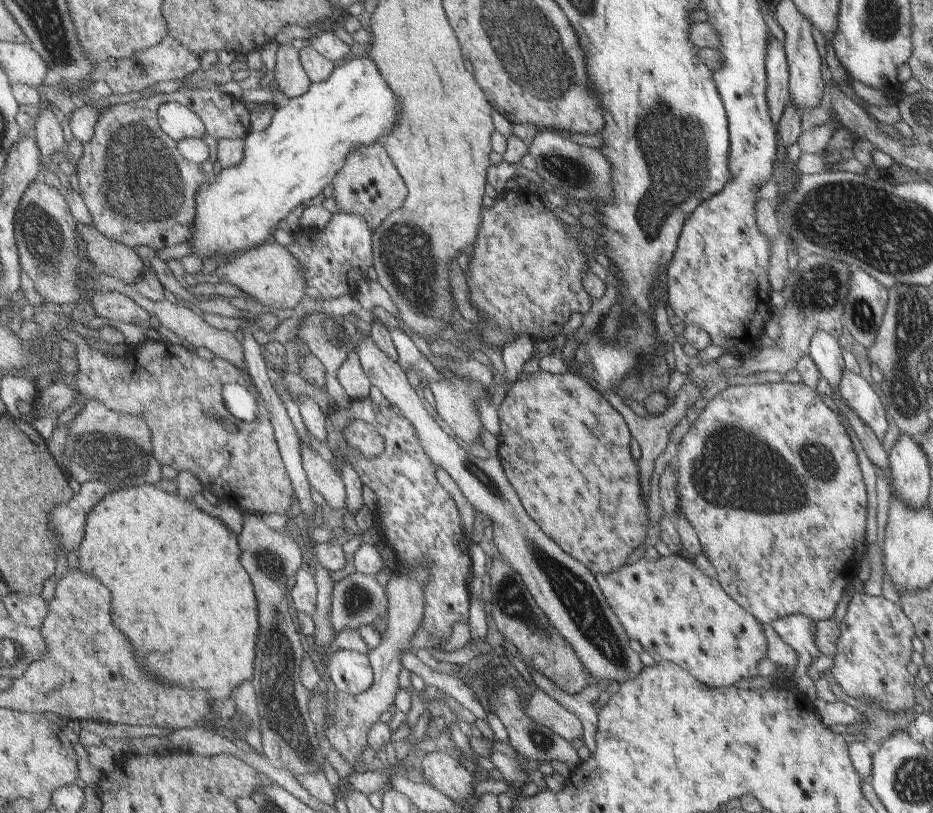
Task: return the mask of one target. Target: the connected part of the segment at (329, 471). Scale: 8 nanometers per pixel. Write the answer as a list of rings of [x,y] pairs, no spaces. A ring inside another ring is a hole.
[[[300,440],[299,444],[301,447],[300,454],[303,470],[306,472],[309,484],[321,494],[327,504],[329,504],[330,508],[333,510],[341,510],[341,508],[345,508],[345,506],[347,506],[347,492],[345,492],[345,484],[343,484],[339,472],[337,472],[334,466],[325,460],[319,452],[311,448],[311,446],[301,444]]]

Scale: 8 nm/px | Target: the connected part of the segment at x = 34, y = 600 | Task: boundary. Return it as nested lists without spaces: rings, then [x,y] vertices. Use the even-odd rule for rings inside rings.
[[[11,591],[3,596],[1,600],[7,608],[8,619],[34,629],[42,628],[47,611],[50,610],[50,603],[45,604],[43,598],[38,595]]]

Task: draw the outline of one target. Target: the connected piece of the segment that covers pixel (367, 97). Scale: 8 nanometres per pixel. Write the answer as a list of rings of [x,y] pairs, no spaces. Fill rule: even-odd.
[[[366,56],[364,58],[355,58],[350,61],[343,62],[336,68],[334,74],[329,78],[329,81],[321,83],[312,83],[310,90],[301,97],[290,99],[288,104],[282,104],[274,113],[271,124],[261,132],[251,132],[244,140],[246,143],[246,156],[245,159],[237,164],[235,167],[223,168],[216,178],[209,184],[203,185],[196,194],[196,219],[194,220],[194,237],[188,242],[192,242],[192,254],[197,255],[203,260],[211,260],[211,258],[222,258],[217,262],[218,266],[221,264],[229,263],[233,258],[241,256],[243,252],[251,249],[257,249],[267,244],[267,238],[273,238],[273,230],[277,230],[277,226],[281,224],[281,220],[285,220],[295,208],[303,206],[307,200],[313,200],[315,196],[319,196],[325,186],[329,186],[338,175],[338,172],[344,168],[347,156],[352,152],[354,147],[358,145],[371,145],[372,143],[381,142],[381,138],[386,133],[393,129],[393,122],[395,122],[395,98],[391,94],[391,90],[387,88],[387,84],[379,78],[373,62]]]

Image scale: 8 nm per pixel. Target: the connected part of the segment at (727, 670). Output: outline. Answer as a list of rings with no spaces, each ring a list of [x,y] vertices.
[[[675,554],[659,557],[659,559],[654,562],[642,558],[632,564],[625,564],[621,569],[614,571],[610,575],[596,574],[593,576],[599,585],[603,598],[607,601],[607,604],[610,606],[613,614],[617,617],[617,620],[621,623],[625,634],[628,638],[637,640],[641,645],[642,650],[651,656],[655,663],[670,662],[676,664],[678,667],[690,671],[690,673],[703,684],[706,684],[706,682],[749,681],[751,680],[751,676],[755,676],[755,672],[757,672],[757,662],[765,656],[765,636],[761,629],[761,623],[754,615],[750,615],[746,610],[743,610],[742,607],[730,597],[727,591],[722,589],[721,583],[717,578],[714,579],[703,575],[703,573],[693,565],[693,562],[687,560],[687,558]]]

